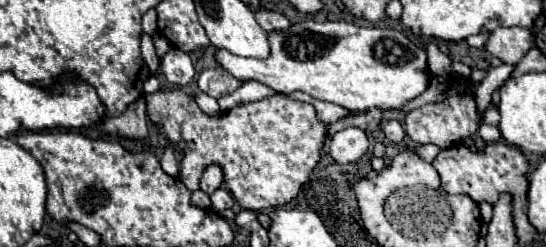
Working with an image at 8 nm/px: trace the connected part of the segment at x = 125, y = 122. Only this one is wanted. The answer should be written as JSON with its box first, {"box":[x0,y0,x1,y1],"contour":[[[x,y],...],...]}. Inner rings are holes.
{"box":[102,96,148,138],"contour":[[[140,96],[120,116],[102,120],[102,128],[108,134],[118,134],[118,136],[126,136],[126,138],[146,138],[148,136],[146,100]]]}

